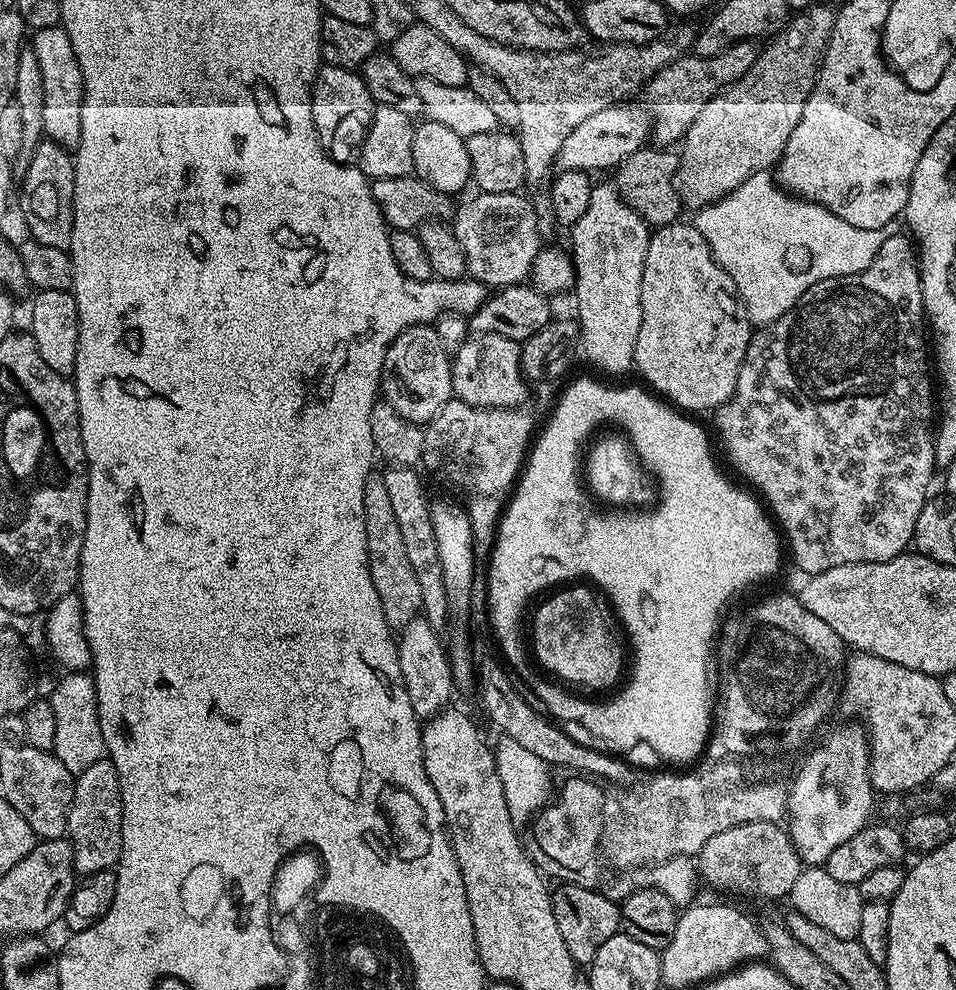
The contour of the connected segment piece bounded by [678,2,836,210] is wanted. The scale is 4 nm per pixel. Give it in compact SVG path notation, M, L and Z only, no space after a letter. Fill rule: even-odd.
M814 2L806 10L793 15L784 27L765 43L769 44L760 48L759 58L744 77L710 98L706 106L702 106L698 118L690 122L690 130L684 134L684 152L679 153L678 187L680 203L685 209L699 210L713 204L715 200L722 199L738 186L742 186L746 178L759 172L767 172L773 166L779 165L780 157L786 150L786 142L790 142L790 134L794 134L794 126L798 126L798 118L802 118L802 109L814 90L814 82L820 73L820 63L824 60L824 51L830 42L835 21L834 8L820 2Z

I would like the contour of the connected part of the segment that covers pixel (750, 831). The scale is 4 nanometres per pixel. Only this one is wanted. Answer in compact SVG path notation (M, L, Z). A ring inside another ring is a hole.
M746 822L714 834L698 854L699 877L717 884L724 892L737 892L740 896L761 896L764 900L791 897L794 882L802 870L800 855L792 839L780 824Z

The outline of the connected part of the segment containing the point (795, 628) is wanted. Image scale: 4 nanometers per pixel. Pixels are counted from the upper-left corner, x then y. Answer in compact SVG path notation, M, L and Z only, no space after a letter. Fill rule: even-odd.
M792 594L792 596L768 596L765 600L760 600L757 604L752 604L749 606L745 612L740 612L737 616L729 615L727 619L723 621L720 625L720 631L718 633L718 656L725 660L724 669L720 672L720 697L717 695L714 700L714 744L721 748L724 752L729 752L729 757L740 758L736 756L776 756L779 752L792 752L795 748L800 748L812 735L816 732L816 727L831 714L835 708L838 708L838 701L840 698L840 693L842 691L842 681L844 678L844 662L846 659L846 645L842 638L838 638L838 634L834 630L830 630L830 626L826 626L826 622L822 622L822 618L818 618L818 614L810 614L806 610L806 606L800 601L799 595Z

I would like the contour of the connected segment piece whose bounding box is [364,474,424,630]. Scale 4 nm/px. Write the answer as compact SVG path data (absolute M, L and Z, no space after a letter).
M376 474L369 476L366 482L364 521L368 569L374 582L374 590L378 590L378 598L382 602L388 627L403 630L411 620L417 619L418 613L424 607L422 586L418 586L418 578L414 578L414 566L410 566L410 558L406 555L406 546L402 542L402 529L398 527L398 517L395 516L394 506L390 503L390 494L386 491L383 479Z

